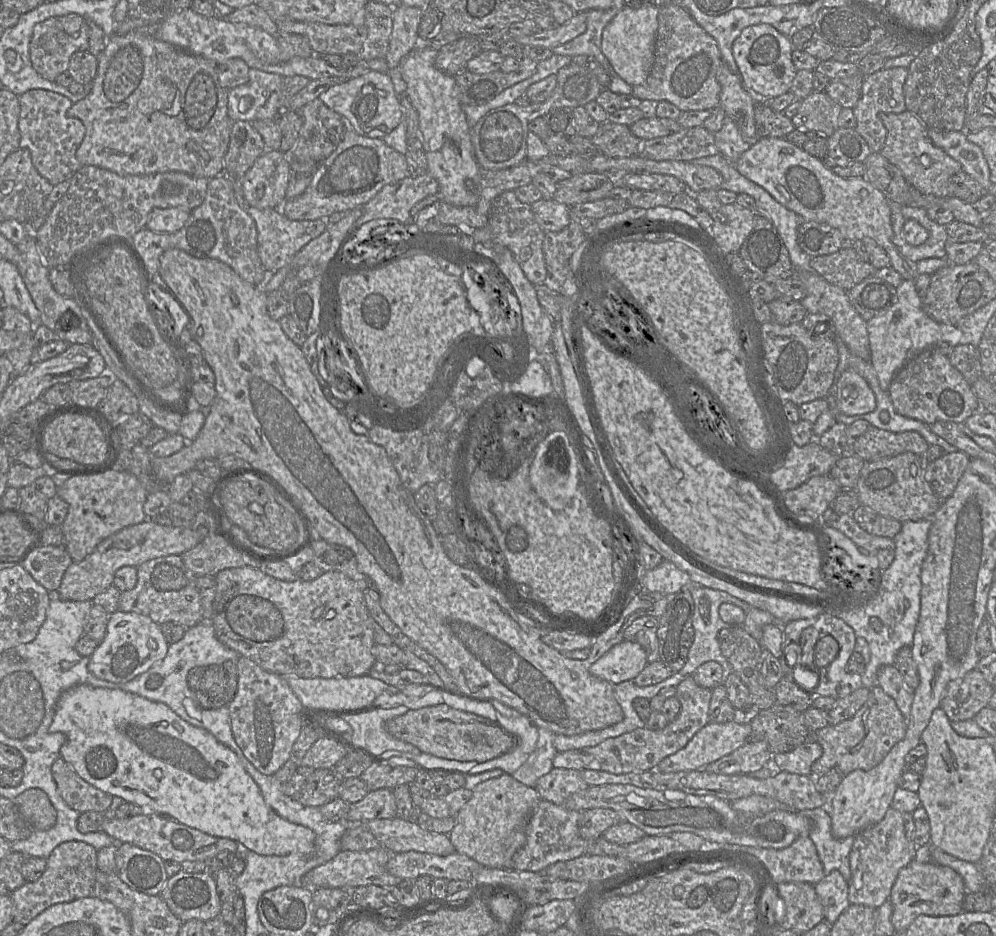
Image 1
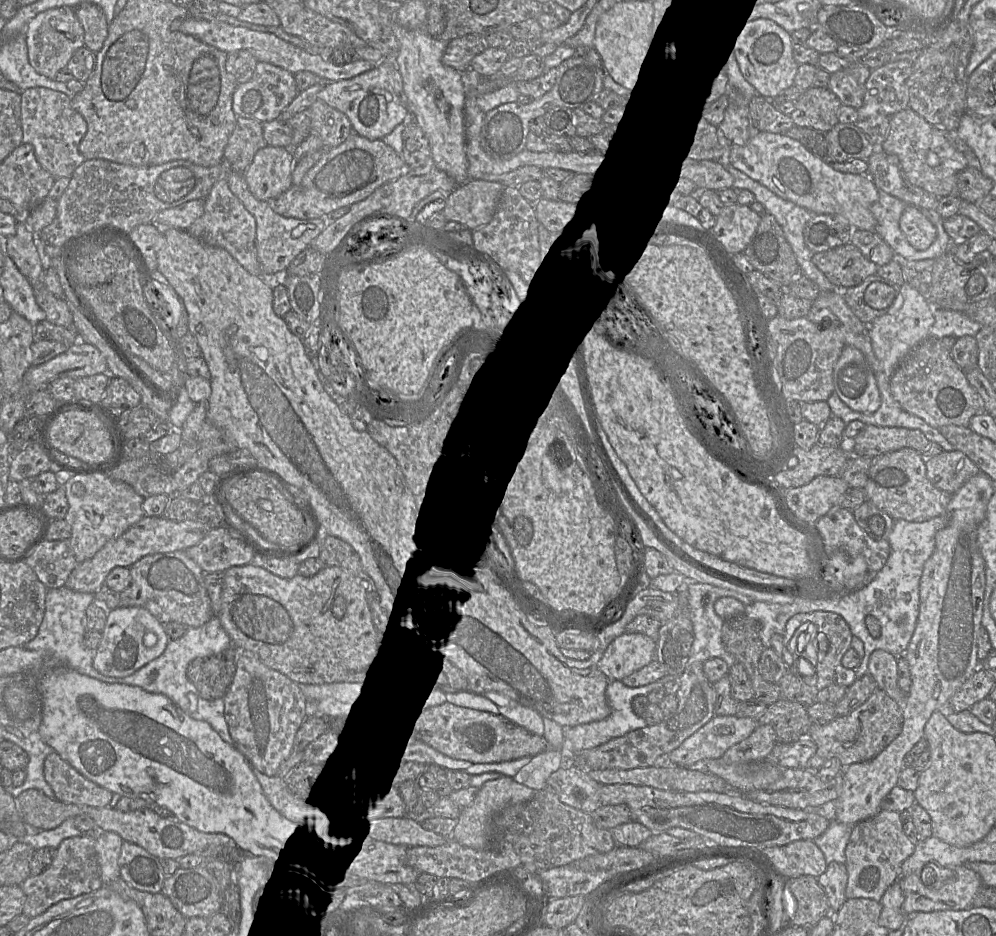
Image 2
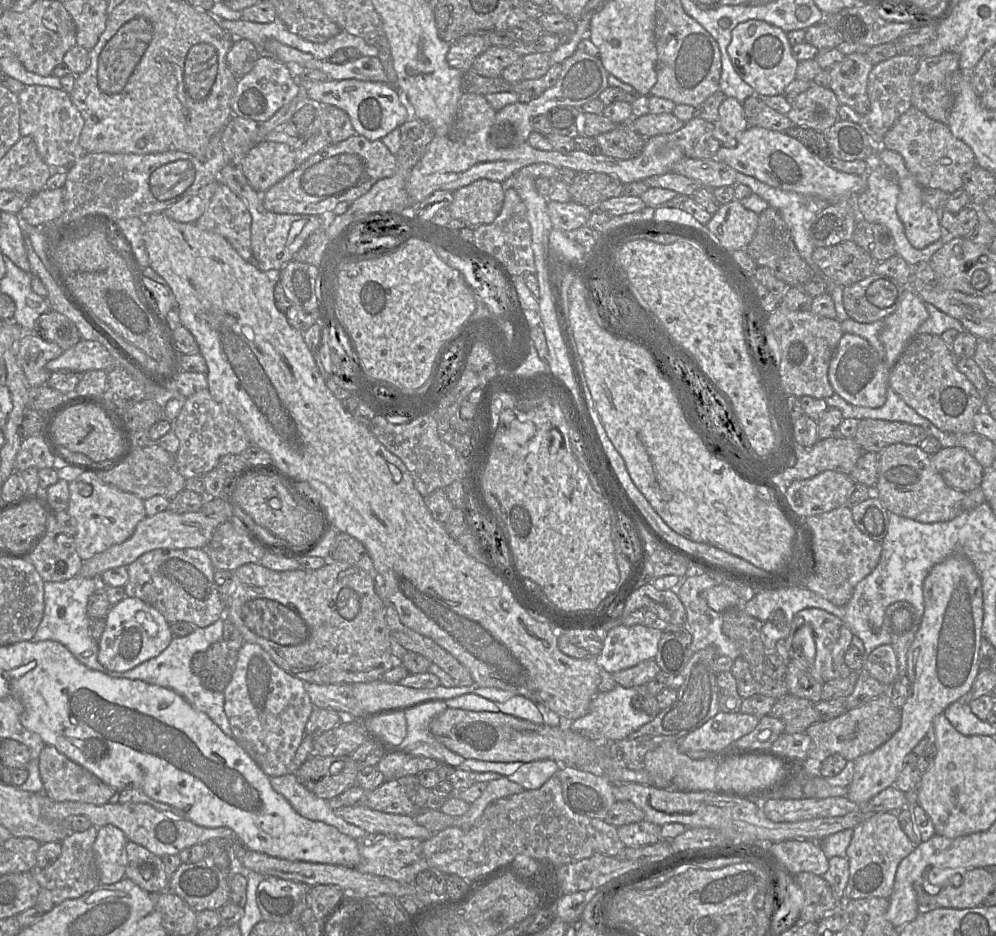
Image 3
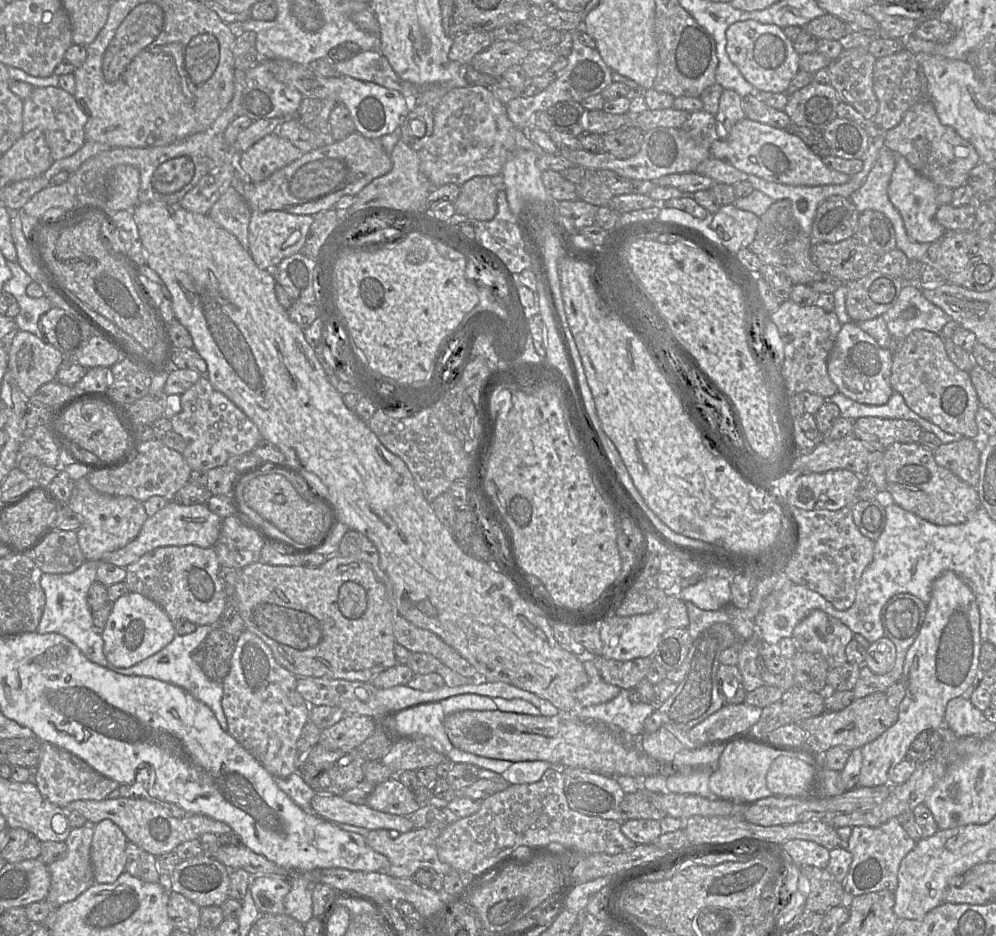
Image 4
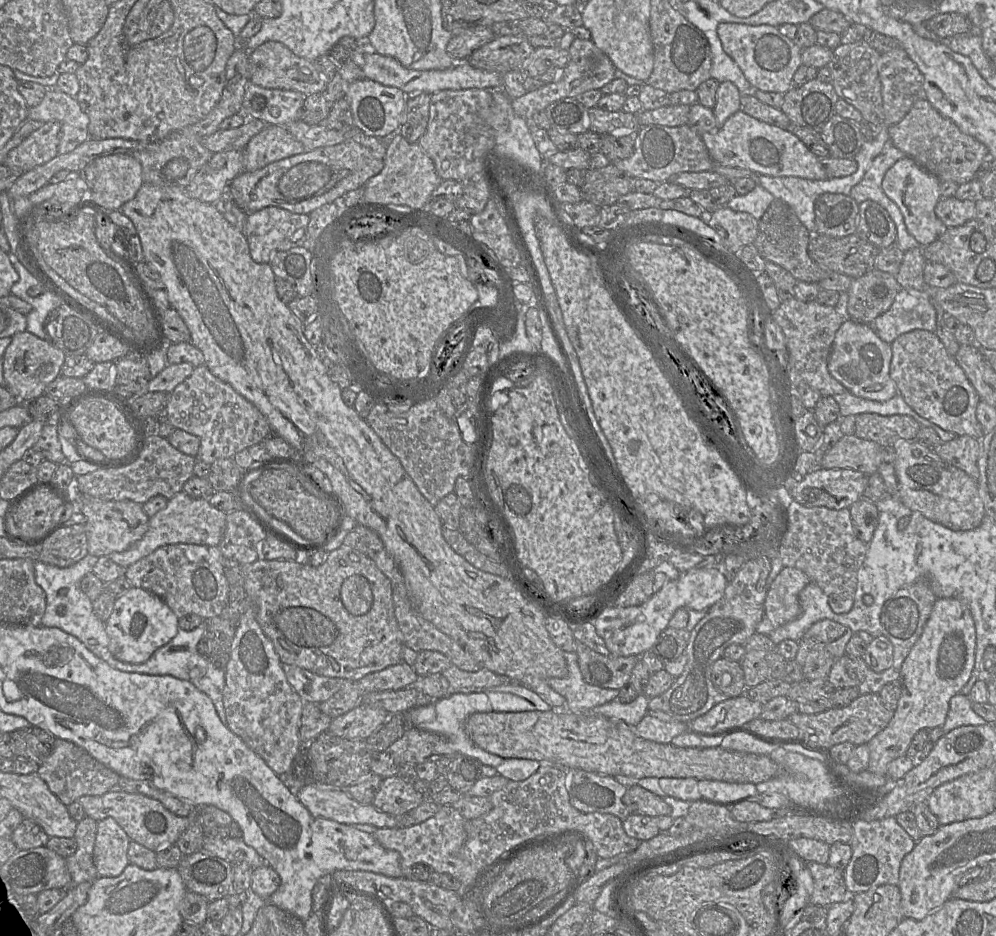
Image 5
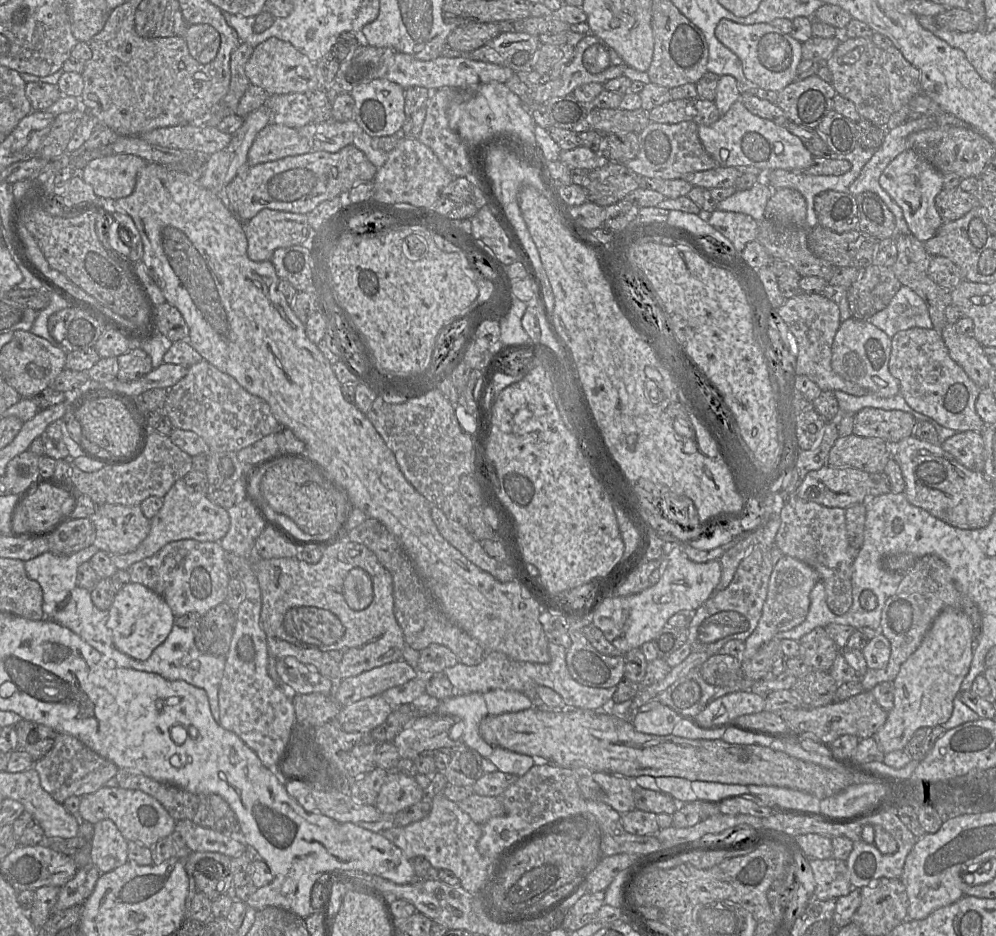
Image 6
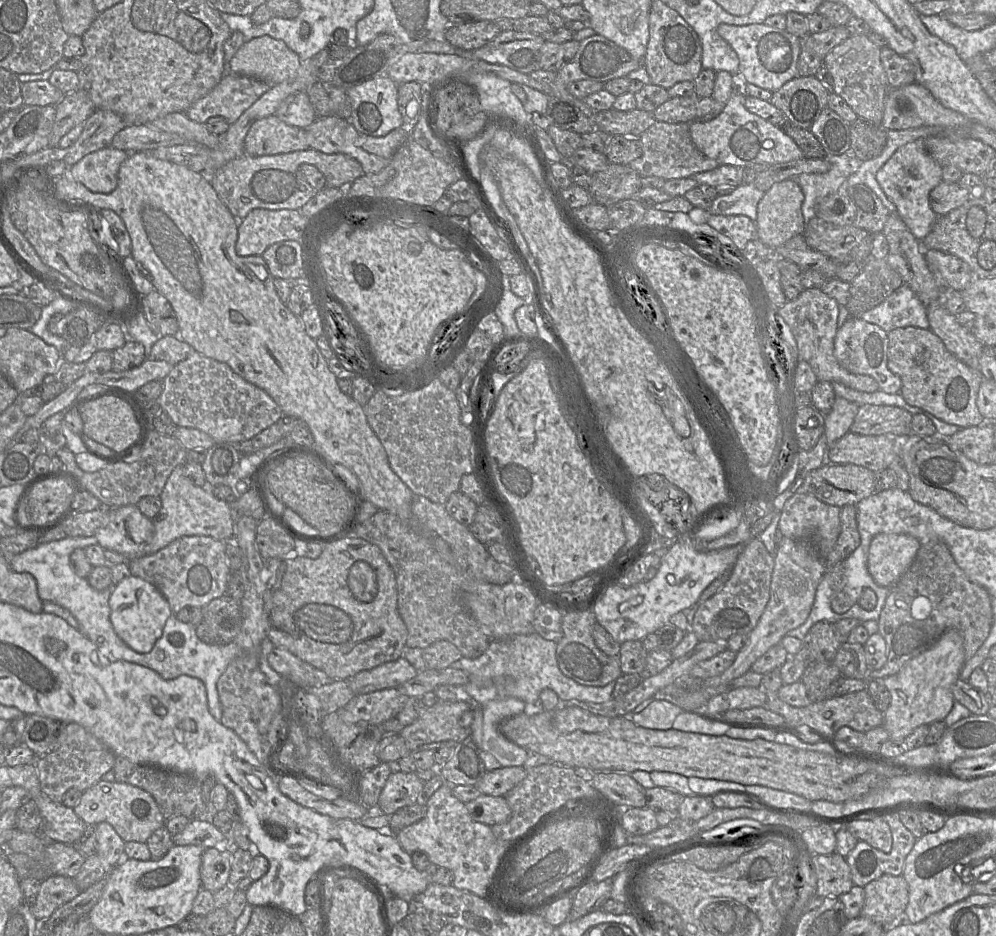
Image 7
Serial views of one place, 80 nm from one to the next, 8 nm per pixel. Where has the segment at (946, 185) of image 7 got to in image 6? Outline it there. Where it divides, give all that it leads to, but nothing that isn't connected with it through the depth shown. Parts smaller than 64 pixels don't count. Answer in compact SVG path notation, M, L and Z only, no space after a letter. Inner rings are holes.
M942 189L935 197L935 207L945 221L955 221L978 205L978 194L971 194L961 190Z

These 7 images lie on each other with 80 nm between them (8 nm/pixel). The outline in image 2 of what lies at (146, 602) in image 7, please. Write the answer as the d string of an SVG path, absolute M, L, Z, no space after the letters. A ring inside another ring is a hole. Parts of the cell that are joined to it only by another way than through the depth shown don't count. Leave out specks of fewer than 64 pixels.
M120 606L108 613L102 639L93 658L93 666L105 676L126 677L162 655L169 641L164 625L147 609Z

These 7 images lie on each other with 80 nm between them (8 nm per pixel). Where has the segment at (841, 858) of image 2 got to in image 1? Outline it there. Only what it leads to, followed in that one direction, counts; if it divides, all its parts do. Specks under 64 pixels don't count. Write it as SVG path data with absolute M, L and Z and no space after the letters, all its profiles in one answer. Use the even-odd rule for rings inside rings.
M822 807L806 813L811 820L809 838L816 846L818 856L823 864L824 877L833 870L839 871L849 882L851 878L849 854L854 836L836 839L831 831L831 816Z

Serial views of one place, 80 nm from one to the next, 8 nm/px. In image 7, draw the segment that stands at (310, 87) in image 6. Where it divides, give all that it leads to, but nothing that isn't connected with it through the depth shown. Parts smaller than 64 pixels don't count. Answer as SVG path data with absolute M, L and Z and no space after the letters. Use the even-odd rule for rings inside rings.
M264 35L246 41L229 62L231 73L262 80L273 86L293 78L300 57L285 42Z

